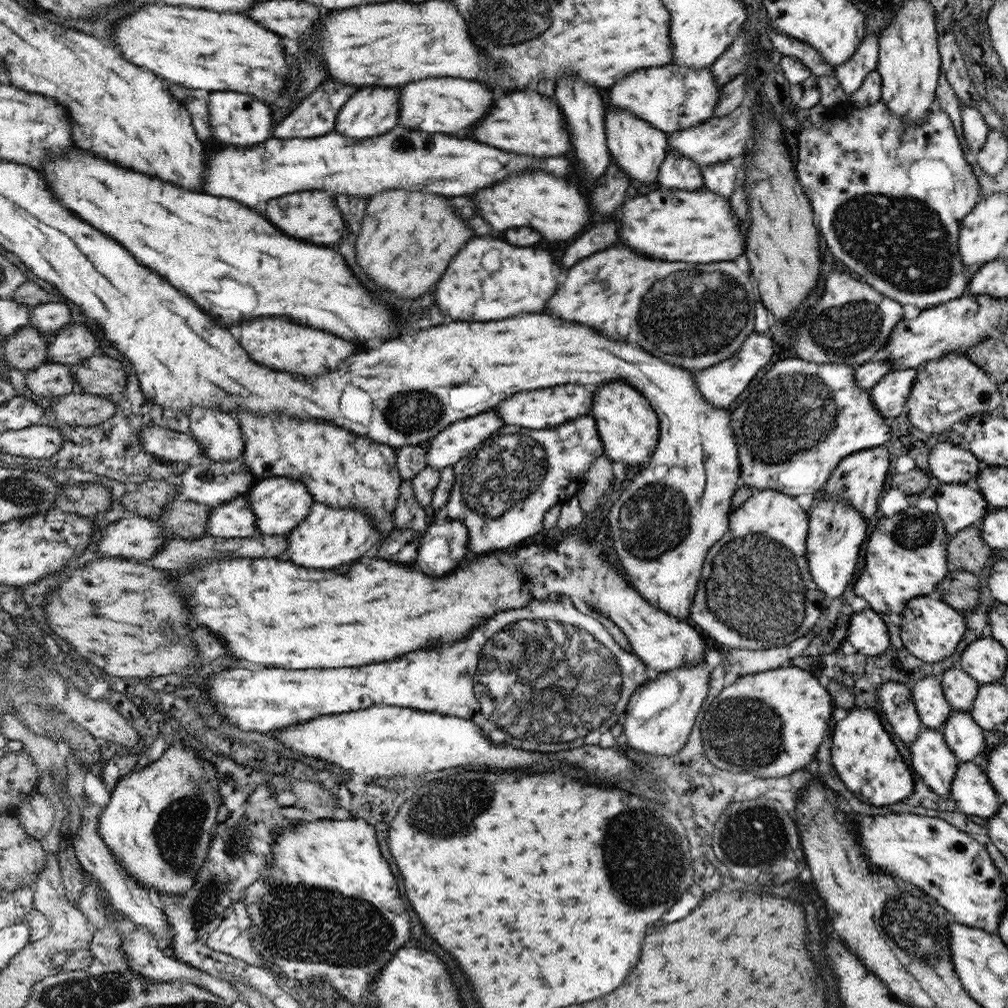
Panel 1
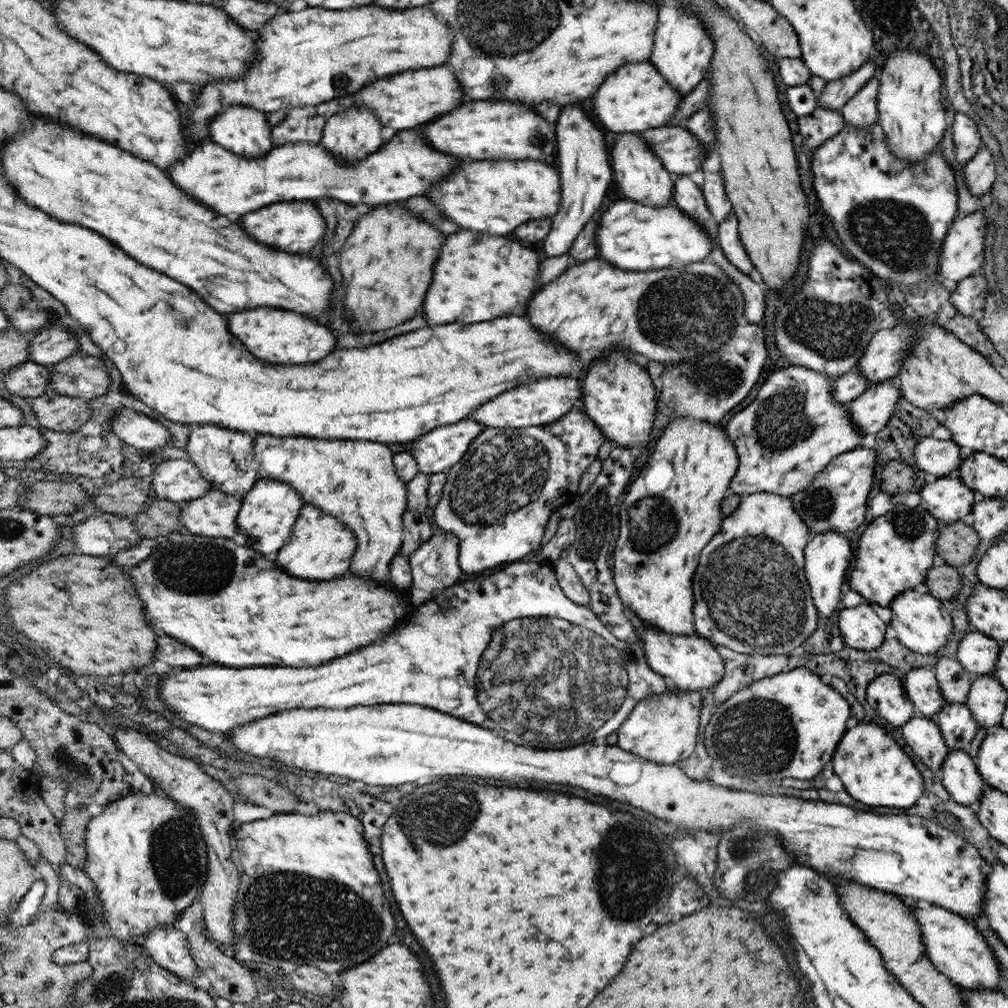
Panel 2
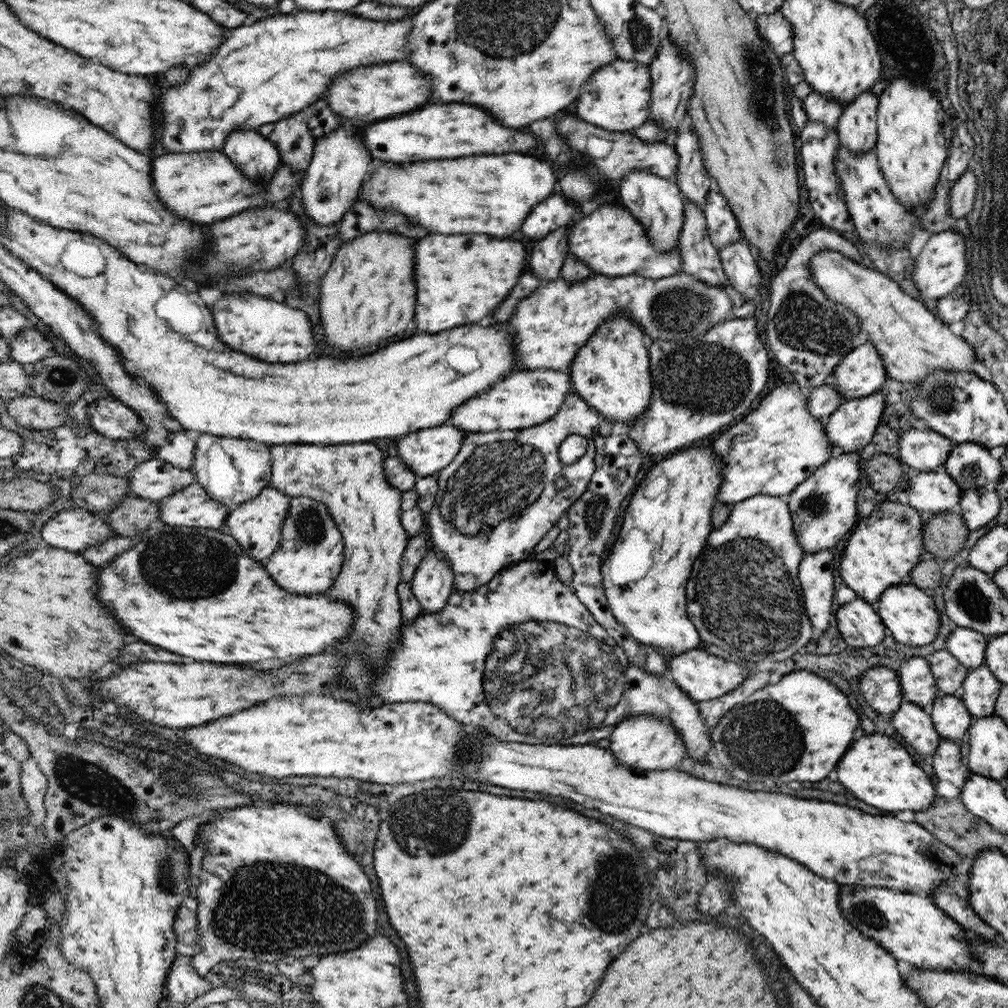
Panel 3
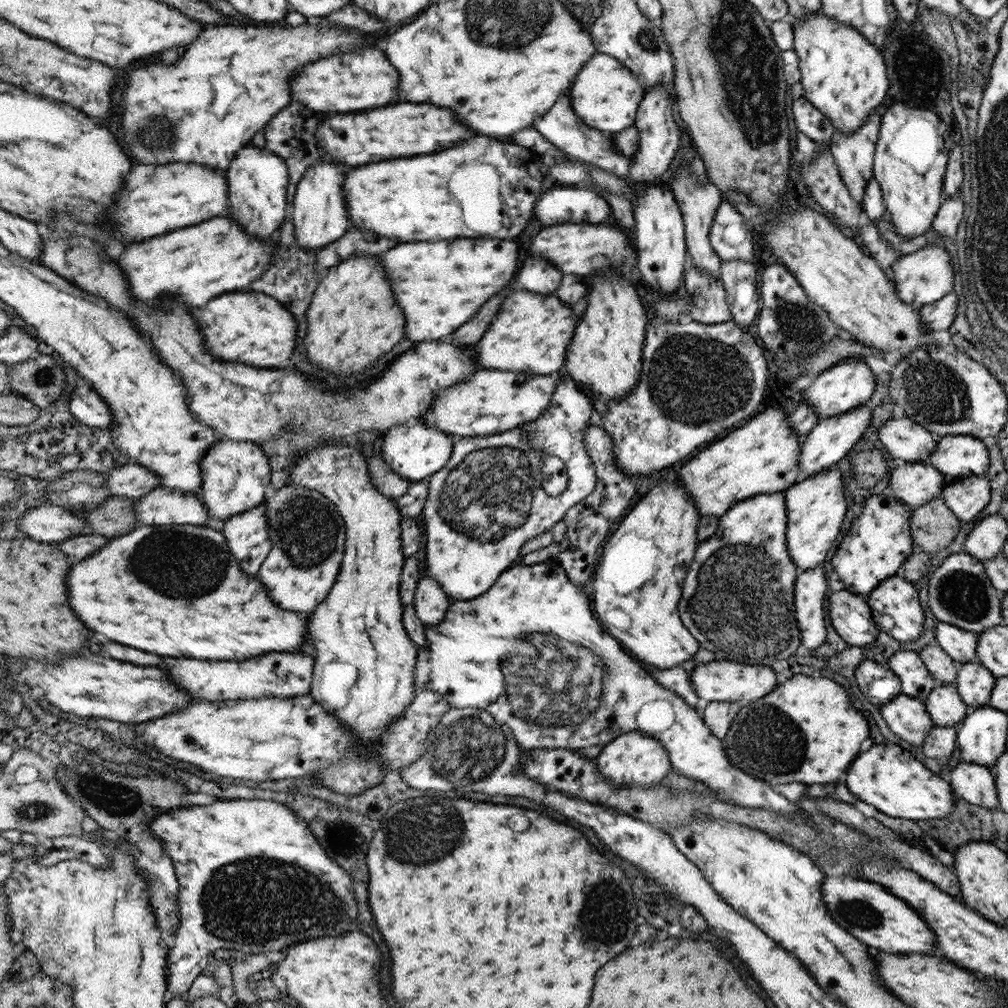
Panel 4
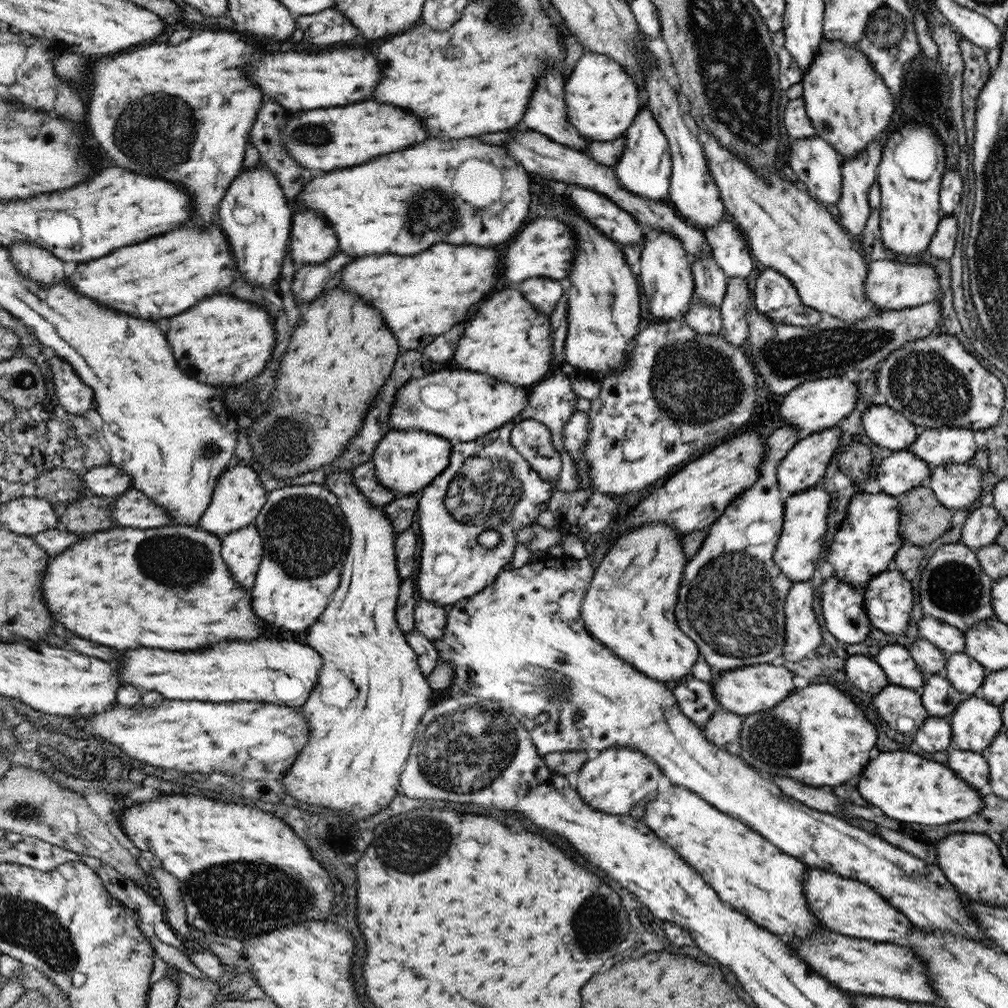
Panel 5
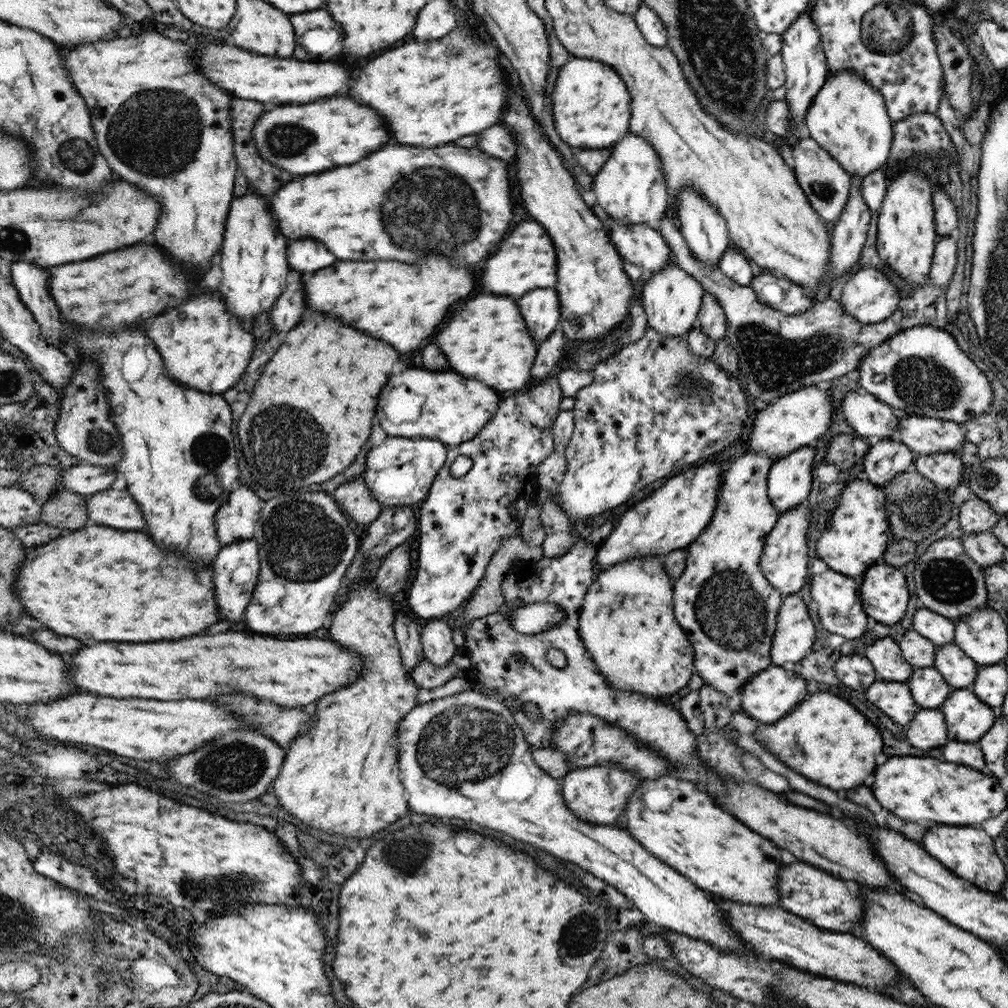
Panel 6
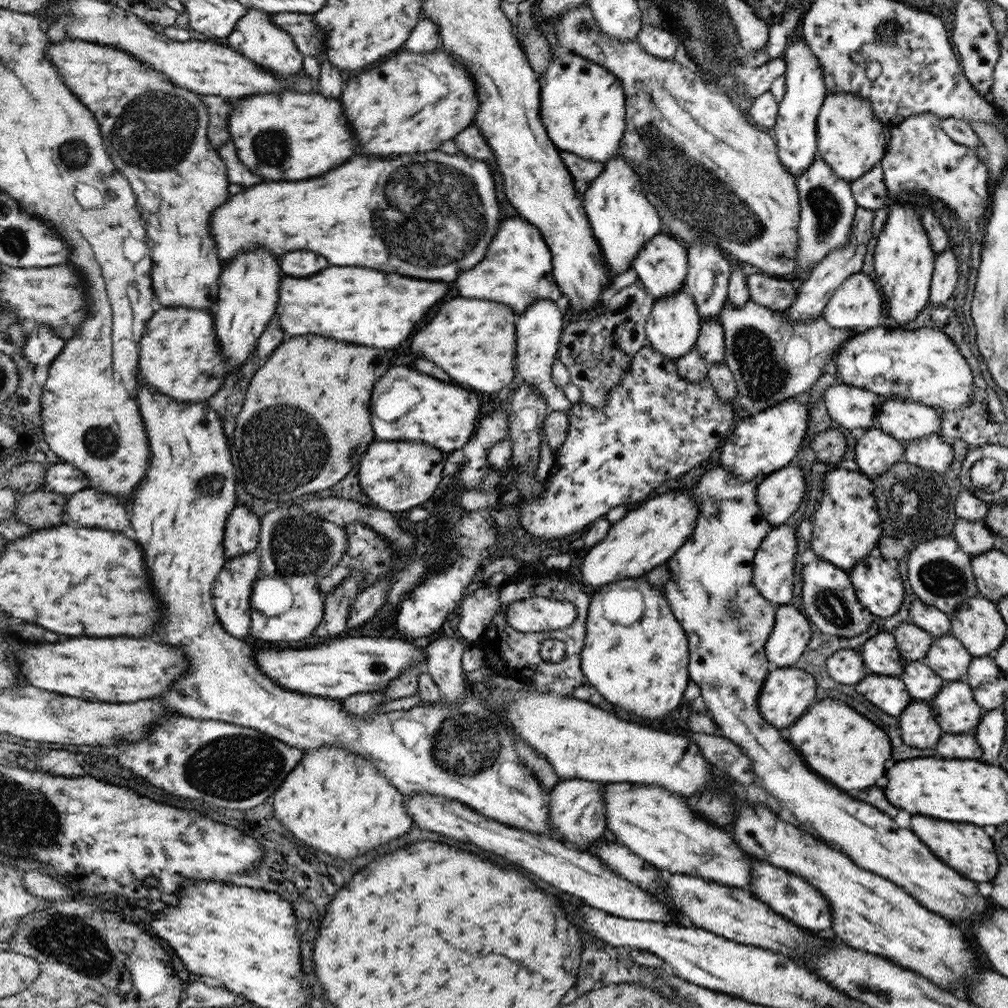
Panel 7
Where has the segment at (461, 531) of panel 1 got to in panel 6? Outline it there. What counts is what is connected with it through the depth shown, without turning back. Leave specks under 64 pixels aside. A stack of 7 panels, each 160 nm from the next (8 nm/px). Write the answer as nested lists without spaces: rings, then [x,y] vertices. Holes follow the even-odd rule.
[[[430,619],[420,627],[425,657],[436,666],[447,666],[461,649],[454,644],[453,630],[442,619]]]

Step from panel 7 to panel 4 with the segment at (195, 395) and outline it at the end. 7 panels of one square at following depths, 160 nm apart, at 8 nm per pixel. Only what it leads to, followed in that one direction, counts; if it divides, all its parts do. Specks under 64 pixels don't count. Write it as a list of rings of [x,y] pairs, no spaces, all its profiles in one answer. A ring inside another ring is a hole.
[[[246,289],[224,293],[210,300],[204,308],[194,308],[194,316],[198,316],[198,320],[202,318],[206,340],[210,340],[210,348],[214,348],[214,356],[220,360],[238,360],[254,364],[256,368],[272,368],[288,360],[296,348],[298,324],[294,316],[267,294]]]

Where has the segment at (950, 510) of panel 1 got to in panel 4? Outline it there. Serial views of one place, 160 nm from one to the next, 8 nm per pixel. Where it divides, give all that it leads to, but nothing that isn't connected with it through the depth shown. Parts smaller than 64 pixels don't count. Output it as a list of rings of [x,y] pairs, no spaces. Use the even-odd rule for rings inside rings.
[[[899,462],[883,484],[898,500],[914,508],[940,497],[948,482],[946,475],[930,464]]]

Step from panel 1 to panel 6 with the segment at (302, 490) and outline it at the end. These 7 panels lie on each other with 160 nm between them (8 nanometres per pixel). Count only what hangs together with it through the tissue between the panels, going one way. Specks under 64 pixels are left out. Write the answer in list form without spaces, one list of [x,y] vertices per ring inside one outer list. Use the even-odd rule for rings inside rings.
[[[254,538],[238,541],[222,547],[212,562],[215,570],[215,593],[217,594],[218,608],[224,616],[224,620],[230,620],[230,623],[237,624],[244,621],[245,609],[248,607],[254,587],[258,582],[259,551],[260,546]]]

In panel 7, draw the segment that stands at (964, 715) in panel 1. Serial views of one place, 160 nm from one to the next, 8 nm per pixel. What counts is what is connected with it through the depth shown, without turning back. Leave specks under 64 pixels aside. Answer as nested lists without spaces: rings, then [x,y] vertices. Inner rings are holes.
[[[906,661],[905,670],[901,675],[908,691],[915,700],[929,702],[941,692],[946,680],[923,661]]]

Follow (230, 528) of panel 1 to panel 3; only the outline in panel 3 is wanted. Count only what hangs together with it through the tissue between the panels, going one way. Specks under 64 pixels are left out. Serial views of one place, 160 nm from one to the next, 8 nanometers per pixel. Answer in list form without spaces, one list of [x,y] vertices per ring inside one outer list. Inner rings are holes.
[[[196,482],[159,501],[160,523],[224,530],[230,508],[209,496]]]

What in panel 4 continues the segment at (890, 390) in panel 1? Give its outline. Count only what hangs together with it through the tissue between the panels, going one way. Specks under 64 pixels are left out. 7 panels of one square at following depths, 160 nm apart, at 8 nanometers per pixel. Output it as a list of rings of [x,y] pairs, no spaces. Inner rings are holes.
[[[856,408],[852,412],[844,412],[840,416],[824,418],[818,422],[808,435],[802,439],[801,456],[799,465],[801,466],[801,479],[820,474],[820,471],[828,467],[836,466],[842,458],[853,453],[856,443],[862,438],[864,431],[870,426],[870,408]]]

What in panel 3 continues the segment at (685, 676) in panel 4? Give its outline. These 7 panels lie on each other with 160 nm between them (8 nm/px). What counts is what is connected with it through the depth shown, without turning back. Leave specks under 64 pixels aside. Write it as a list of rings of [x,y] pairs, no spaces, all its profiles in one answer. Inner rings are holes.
[[[627,434],[608,435],[604,443],[604,452],[604,464],[600,469],[594,471],[593,479],[590,480],[586,492],[567,510],[569,518],[567,544],[570,545],[570,551],[566,558],[574,569],[570,587],[596,618],[598,624],[609,632],[609,635],[623,648],[632,664],[646,669],[650,674],[654,673],[656,676],[662,677],[663,674],[668,674],[666,658],[659,653],[656,647],[639,643],[622,624],[616,622],[617,618],[613,615],[605,595],[601,573],[601,564],[606,557],[606,548],[612,538],[614,524],[616,524],[616,518],[620,512],[619,506],[622,506],[622,502],[628,498],[628,494],[634,491],[633,487],[636,488],[636,475],[642,466],[642,453],[635,440]]]

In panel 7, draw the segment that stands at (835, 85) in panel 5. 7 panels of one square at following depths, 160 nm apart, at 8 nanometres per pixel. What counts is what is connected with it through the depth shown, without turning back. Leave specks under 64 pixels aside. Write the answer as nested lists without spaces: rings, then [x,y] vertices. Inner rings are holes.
[[[839,92],[828,95],[817,118],[817,156],[822,157],[838,176],[849,182],[866,175],[884,161],[884,126],[871,102],[861,95]]]

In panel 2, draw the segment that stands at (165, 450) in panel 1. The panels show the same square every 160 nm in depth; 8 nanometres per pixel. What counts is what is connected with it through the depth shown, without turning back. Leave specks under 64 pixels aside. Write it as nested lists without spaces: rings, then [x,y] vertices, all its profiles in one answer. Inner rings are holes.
[[[124,408],[112,417],[111,427],[126,444],[142,451],[160,451],[171,442],[171,432],[157,418]]]

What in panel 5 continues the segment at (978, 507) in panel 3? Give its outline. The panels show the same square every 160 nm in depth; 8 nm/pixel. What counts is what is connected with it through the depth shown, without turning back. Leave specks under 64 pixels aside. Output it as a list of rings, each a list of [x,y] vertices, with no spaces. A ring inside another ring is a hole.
[[[971,462],[966,464],[941,464],[931,469],[931,481],[927,484],[937,495],[937,499],[946,508],[954,508],[955,511],[970,508],[976,502],[982,491],[982,471]]]

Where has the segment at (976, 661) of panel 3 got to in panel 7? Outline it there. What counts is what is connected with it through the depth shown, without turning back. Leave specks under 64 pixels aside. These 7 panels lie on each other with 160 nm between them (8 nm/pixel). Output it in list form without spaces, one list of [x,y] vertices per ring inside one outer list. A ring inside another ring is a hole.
[[[918,598],[910,605],[909,615],[912,624],[924,629],[934,638],[950,633],[950,616],[939,608],[924,604]]]

